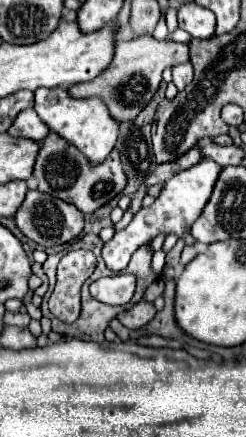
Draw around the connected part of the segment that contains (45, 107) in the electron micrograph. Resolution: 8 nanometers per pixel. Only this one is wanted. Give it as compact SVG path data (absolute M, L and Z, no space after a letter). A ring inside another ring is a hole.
M52 87L52 89L38 89L36 91L36 105L34 111L38 117L50 127L50 131L64 137L68 143L76 145L94 165L104 161L108 153L114 149L118 139L118 125L108 113L106 103L100 97L88 97L88 99L76 99L68 95L64 87Z

